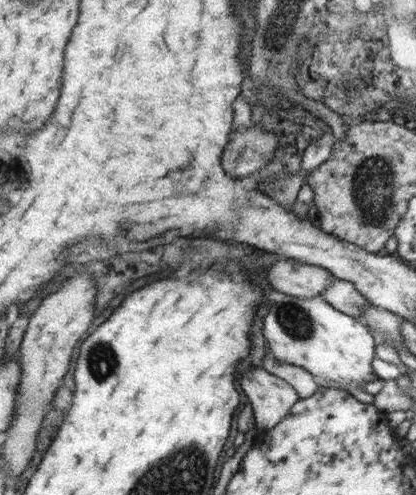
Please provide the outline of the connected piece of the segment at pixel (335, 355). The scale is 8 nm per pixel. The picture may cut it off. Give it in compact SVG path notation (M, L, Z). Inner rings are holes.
M322 295L313 299L301 299L292 296L281 296L283 300L273 302L273 308L263 318L263 334L269 343L273 356L278 362L294 364L311 373L319 388L361 388L363 383L373 381L371 362L375 358L375 342L371 332L343 312L337 311L323 299Z

